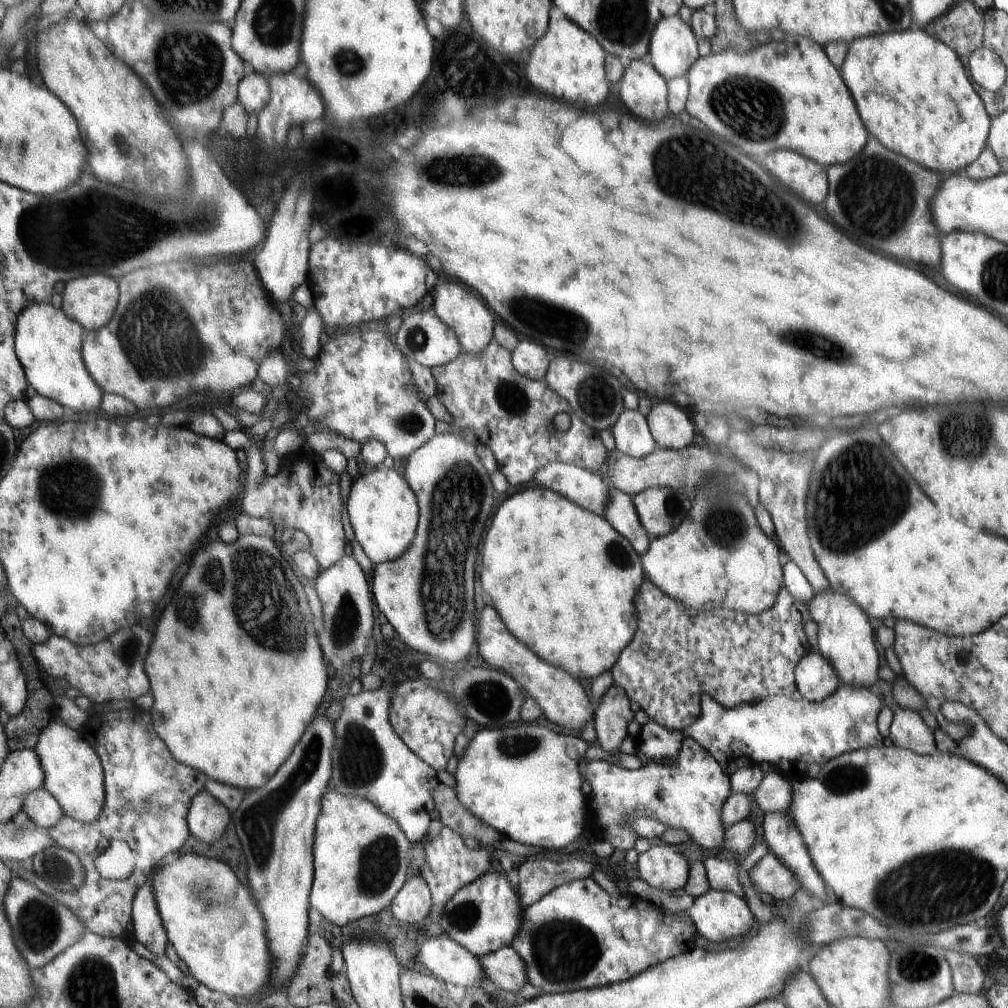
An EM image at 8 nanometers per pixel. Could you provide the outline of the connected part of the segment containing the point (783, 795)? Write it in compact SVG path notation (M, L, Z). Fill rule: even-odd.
M774 769L764 772L759 787L753 792L753 802L766 813L779 813L791 806L791 781Z

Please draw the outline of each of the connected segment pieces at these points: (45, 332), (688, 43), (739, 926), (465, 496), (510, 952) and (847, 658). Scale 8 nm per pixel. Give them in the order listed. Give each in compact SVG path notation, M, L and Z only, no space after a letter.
M38 301L28 305L17 324L16 348L32 390L37 394L57 400L75 414L90 414L103 406L106 392L96 382L84 358L83 346L86 328L71 319L63 308Z
M664 17L651 36L647 59L665 79L686 75L699 60L696 34L679 17Z
M710 889L705 894L687 901L685 905L686 914L694 922L694 928L700 936L712 942L724 942L746 934L754 918L744 896L734 894L730 891L714 891Z
M446 434L432 437L426 445L422 445L410 457L406 458L404 478L407 479L411 489L415 491L419 501L419 524L415 534L416 546L411 545L411 548L402 557L398 557L394 561L386 561L385 563L372 566L372 586L373 590L374 587L376 589L376 604L378 604L378 608L382 614L386 616L388 622L394 627L397 640L398 638L404 640L410 648L414 648L418 652L424 652L428 658L434 658L436 656L436 660L440 658L444 662L458 662L458 660L466 658L466 654L470 652L470 648L474 646L474 640L476 640L476 626L474 626L476 608L474 608L474 602L472 602L472 594L474 594L474 562L476 562L476 554L478 554L478 544L480 544L482 532L486 528L486 520L490 518L490 512L492 512L490 508L494 504L494 490L492 490L491 476L488 476L488 472L484 470L482 462L478 460L474 446L470 446L468 442L460 440L459 436Z
M512 947L496 949L480 957L484 975L498 988L517 993L524 983L528 983L527 966L524 958Z
M829 590L828 593L814 594L808 602L810 616L818 626L818 648L819 653L834 666L840 684L852 685L853 687L872 688L872 684L878 682L878 669L880 668L880 655L876 650L876 640L874 640L874 630L864 616L864 610L848 595Z

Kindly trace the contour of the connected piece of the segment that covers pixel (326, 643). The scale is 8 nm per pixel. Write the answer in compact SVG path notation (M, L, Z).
M348 553L335 565L321 570L316 579L315 590L322 603L323 628L319 632L320 646L327 656L327 661L332 662L332 668L340 672L344 666L349 666L354 660L364 660L368 640L373 636L372 626L372 595L370 586L358 566L358 562Z

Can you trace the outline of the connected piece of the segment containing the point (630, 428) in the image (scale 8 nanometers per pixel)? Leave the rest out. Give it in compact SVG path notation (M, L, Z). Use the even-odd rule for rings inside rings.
M624 410L610 432L614 436L615 450L619 455L644 458L654 452L657 445L647 418L638 410Z

